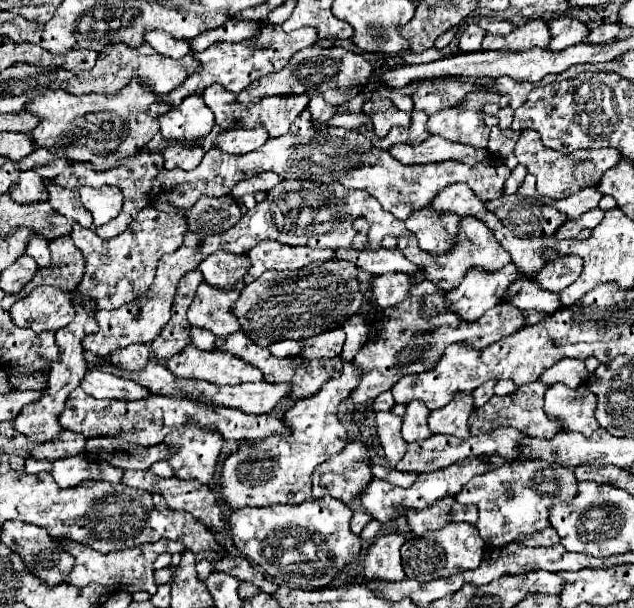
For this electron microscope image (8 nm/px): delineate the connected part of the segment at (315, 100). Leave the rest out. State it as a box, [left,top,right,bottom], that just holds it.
[309,94,337,124]

